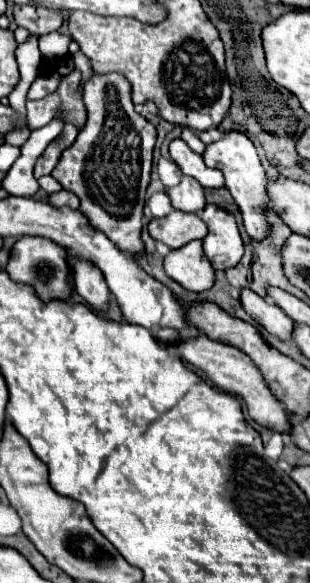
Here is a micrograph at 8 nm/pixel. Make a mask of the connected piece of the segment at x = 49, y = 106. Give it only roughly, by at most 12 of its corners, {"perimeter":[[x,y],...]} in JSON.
{"perimeter":[[81,72],[59,80],[55,94],[28,101],[31,130],[55,116],[81,130],[87,111]]}

